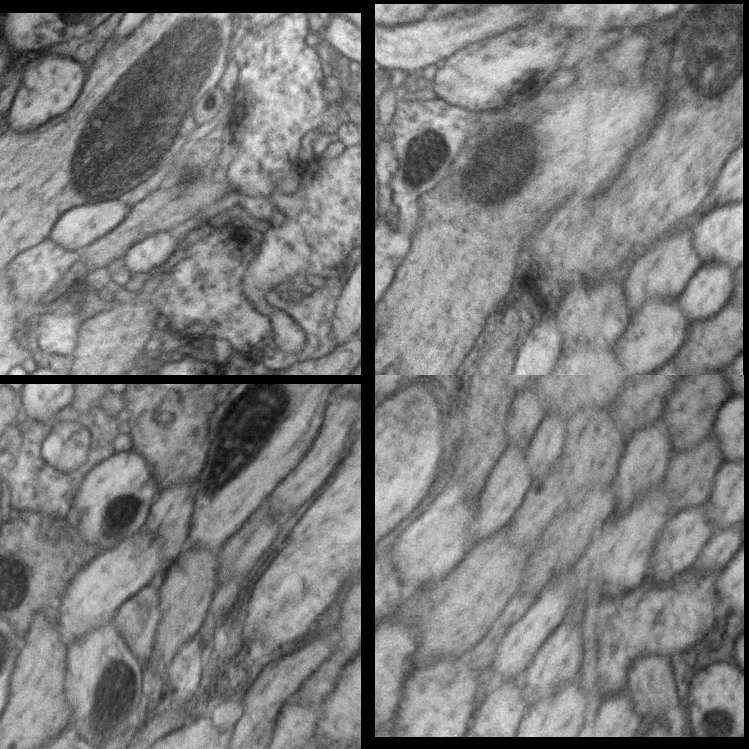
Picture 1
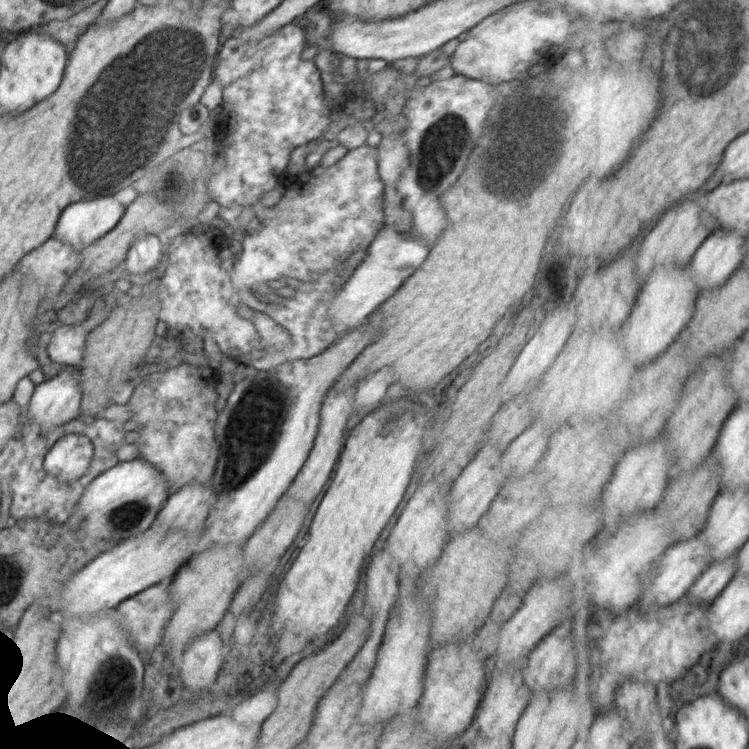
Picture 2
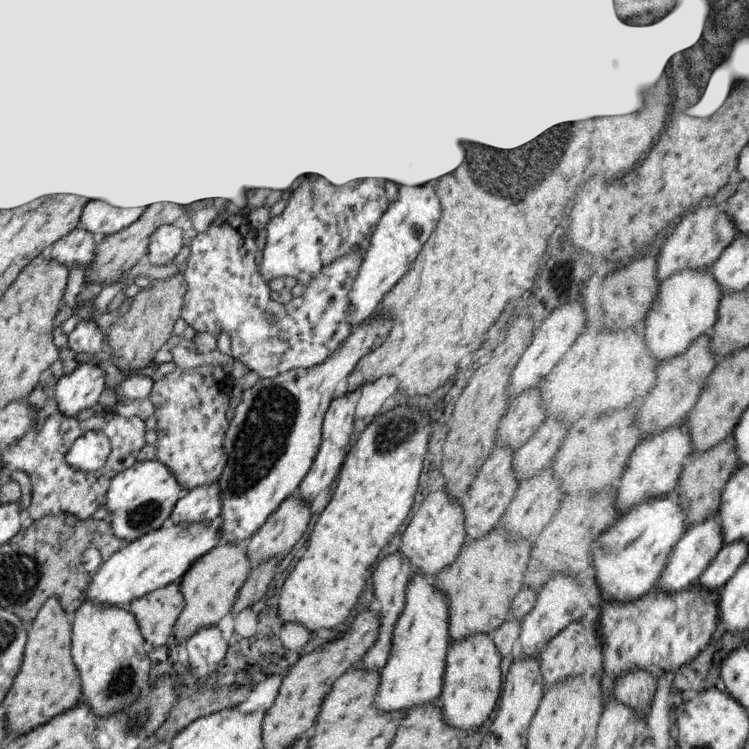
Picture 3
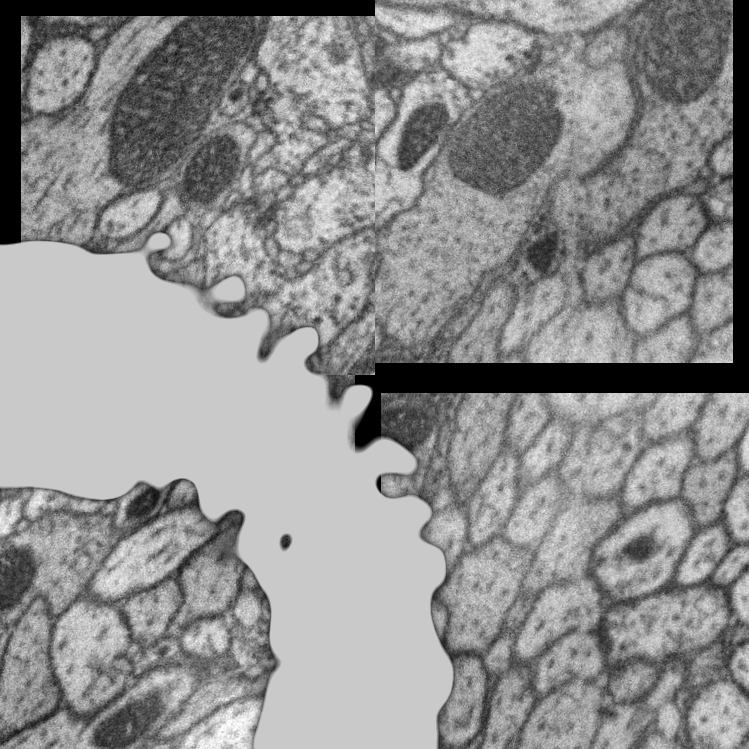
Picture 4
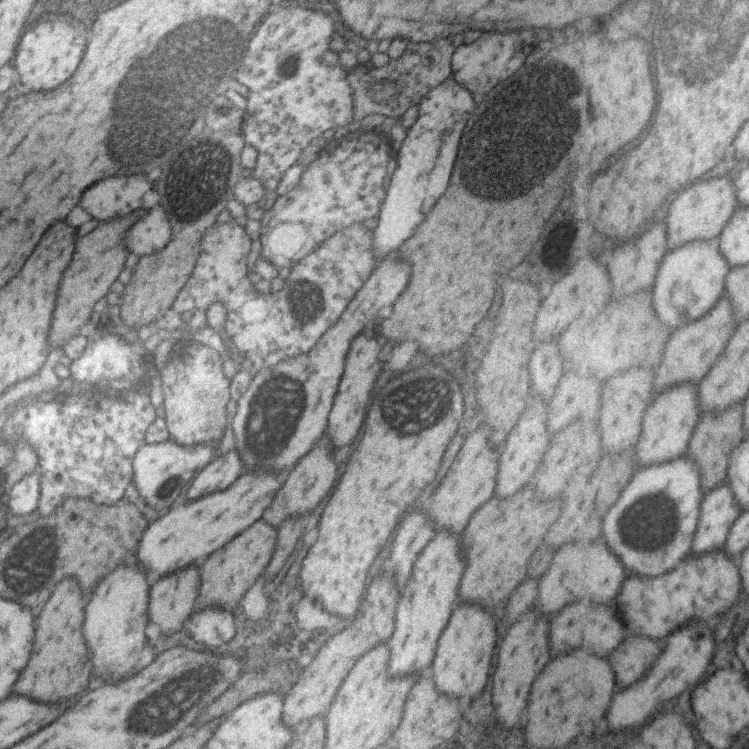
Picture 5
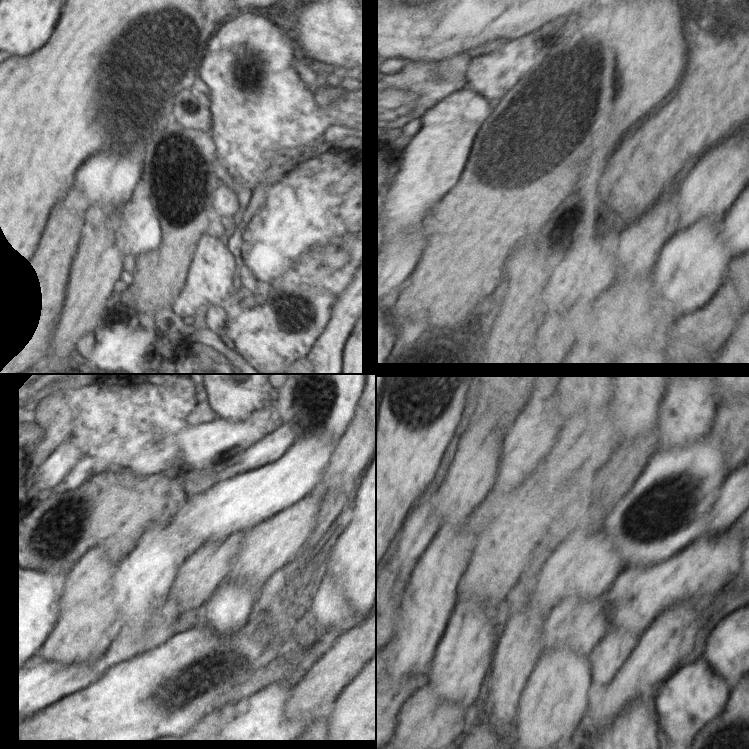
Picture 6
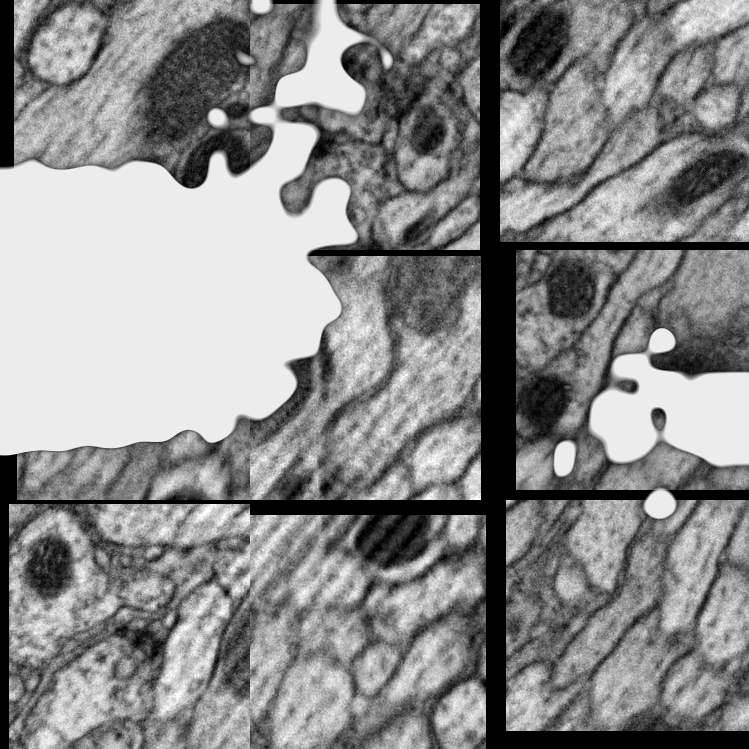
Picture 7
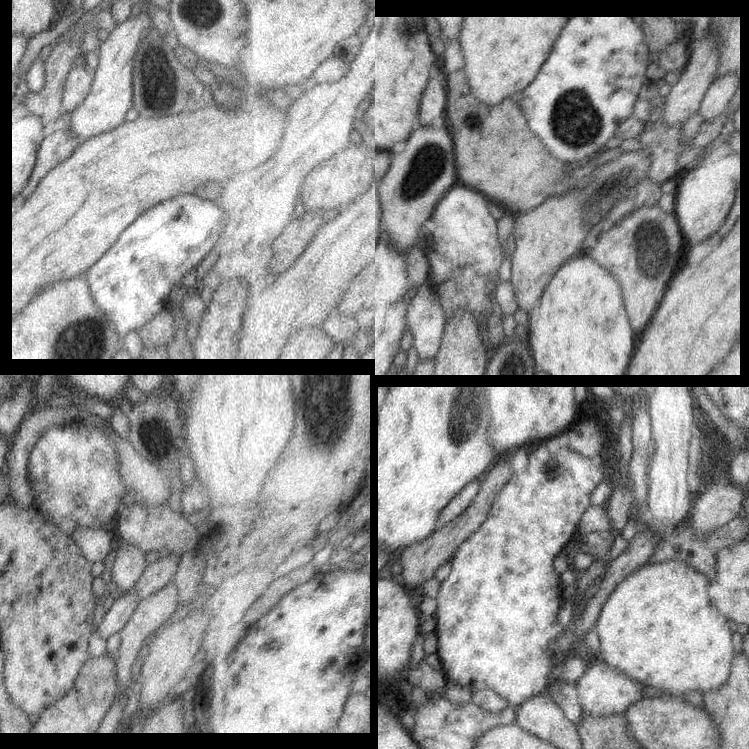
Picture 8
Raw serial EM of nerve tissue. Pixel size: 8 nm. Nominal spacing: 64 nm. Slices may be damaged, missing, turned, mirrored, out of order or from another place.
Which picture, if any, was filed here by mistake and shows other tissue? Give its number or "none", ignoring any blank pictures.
8

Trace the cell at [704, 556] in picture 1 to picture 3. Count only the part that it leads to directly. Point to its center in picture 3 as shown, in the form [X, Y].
[730, 560]

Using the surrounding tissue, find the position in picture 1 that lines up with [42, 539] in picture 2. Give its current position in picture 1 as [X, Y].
[46, 533]

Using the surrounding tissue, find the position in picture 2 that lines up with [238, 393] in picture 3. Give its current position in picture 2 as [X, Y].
[229, 386]

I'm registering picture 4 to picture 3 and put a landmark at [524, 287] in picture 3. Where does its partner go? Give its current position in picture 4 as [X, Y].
[500, 264]

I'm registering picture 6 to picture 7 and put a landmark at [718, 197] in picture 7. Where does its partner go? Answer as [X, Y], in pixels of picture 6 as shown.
[220, 696]

